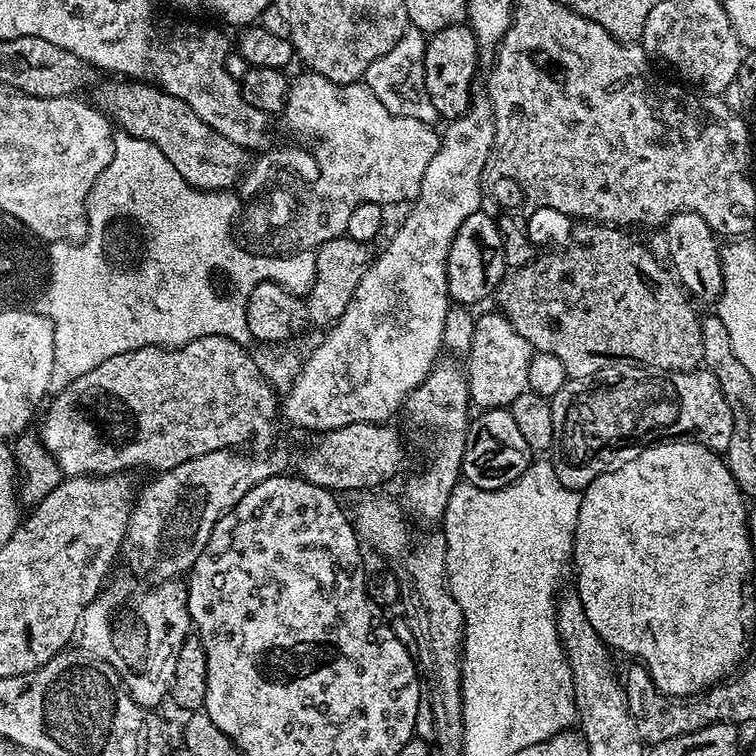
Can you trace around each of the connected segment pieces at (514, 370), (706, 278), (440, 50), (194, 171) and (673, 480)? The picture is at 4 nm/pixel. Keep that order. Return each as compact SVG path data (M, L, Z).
M491 310L485 316L476 316L474 326L474 342L470 342L470 350L466 357L466 375L468 378L468 399L477 409L508 408L518 398L518 394L528 391L527 372L530 371L530 358L534 351L532 344L514 330L514 326L499 311Z
M679 212L663 225L662 232L664 232L665 242L668 243L668 256L672 259L670 268L680 287L693 301L701 300L709 306L715 305L719 301L724 279L720 266L721 245L711 226L698 214Z
M467 23L446 26L427 37L428 45L424 50L424 81L426 94L434 102L437 117L451 122L463 116L472 102L472 79L476 76L476 64L480 60L480 47Z
M131 78L105 80L108 80L105 84L100 82L95 85L94 104L119 131L129 132L134 138L142 138L146 142L156 144L158 150L162 150L162 154L166 154L166 158L174 165L174 170L178 170L178 174L182 174L186 182L201 188L204 192L223 192L237 187L238 181L246 171L245 149L230 142L230 138L218 134L218 130L206 126L206 122L202 122L202 118L198 118L198 114L194 114L194 110L190 110L190 106L186 106L182 98L174 98L174 94L166 94L163 88L147 82L137 82Z
M672 438L667 442L656 442L651 446L644 447L648 448L642 449L637 456L630 457L625 464L620 464L617 468L609 467L601 476L596 476L592 484L583 489L580 498L580 513L576 523L576 536L572 540L572 555L570 557L574 568L576 564L576 584L574 584L574 590L580 595L582 610L586 610L586 618L590 622L590 626L594 626L594 630L598 630L598 634L604 639L609 649L615 650L617 653L619 653L618 651L625 652L628 656L637 656L640 659L637 661L647 668L656 689L664 693L665 696L697 696L698 693L705 692L706 689L713 688L714 685L721 683L725 678L731 677L741 667L742 661L745 659L743 656L748 652L748 635L752 632L752 604L748 601L747 594L744 593L744 579L752 572L751 560L752 556L754 556L754 549L750 546L750 538L748 537L749 509L747 507L744 508L746 497L741 492L740 487L737 486L734 474L728 469L727 459L721 453L711 452L704 444L692 438Z

